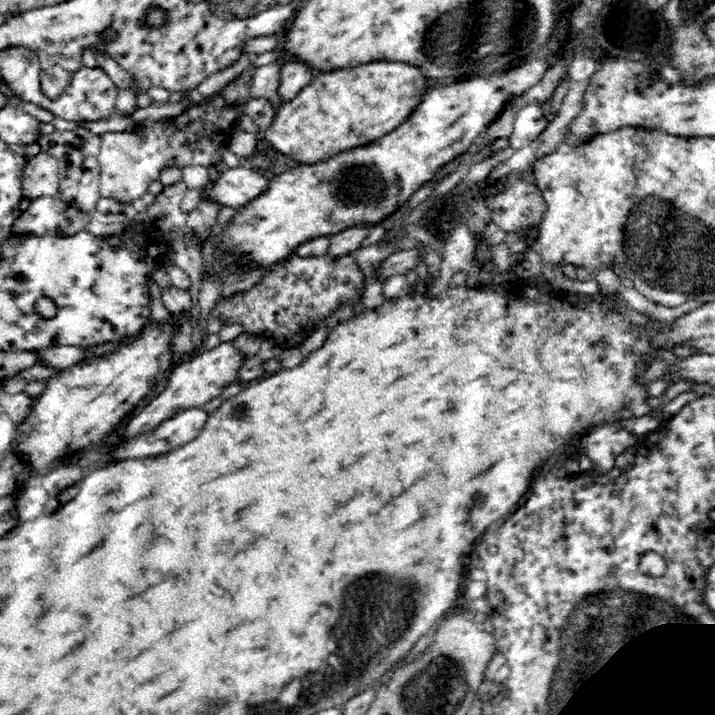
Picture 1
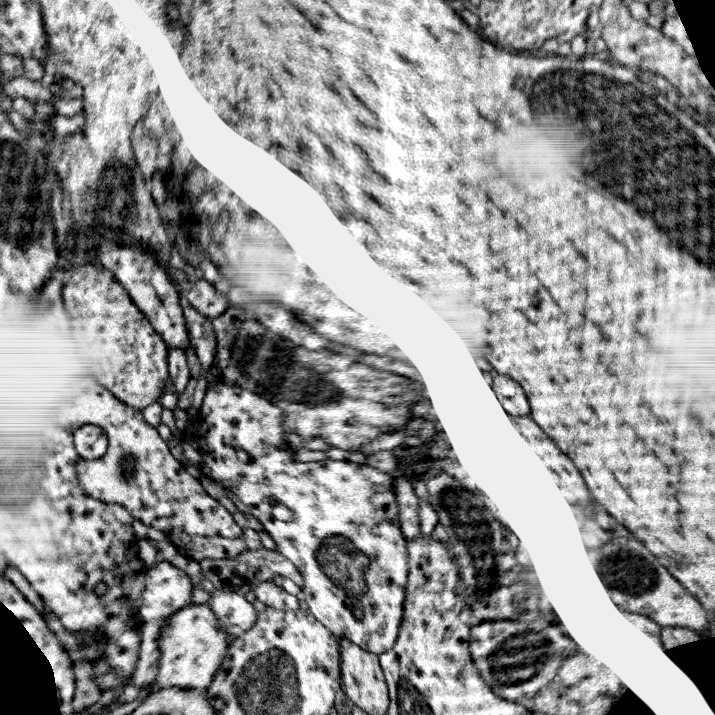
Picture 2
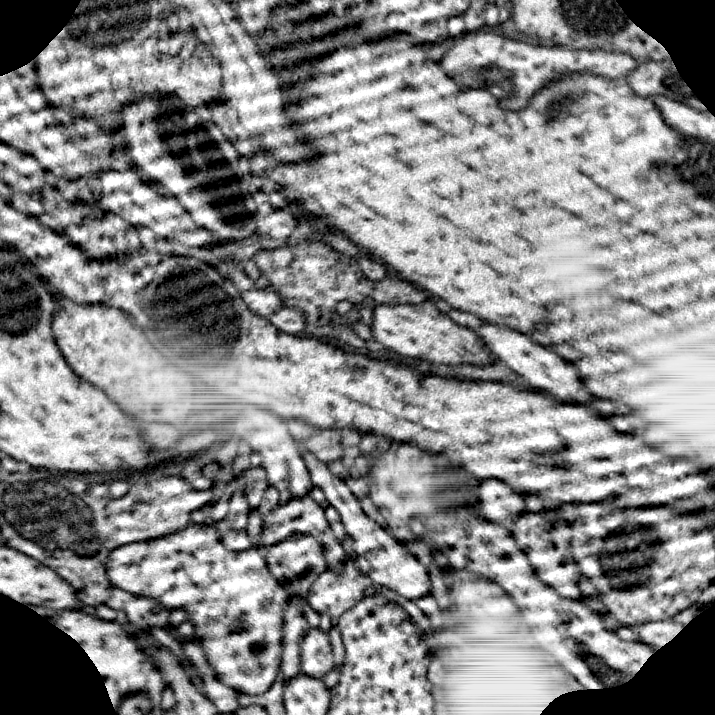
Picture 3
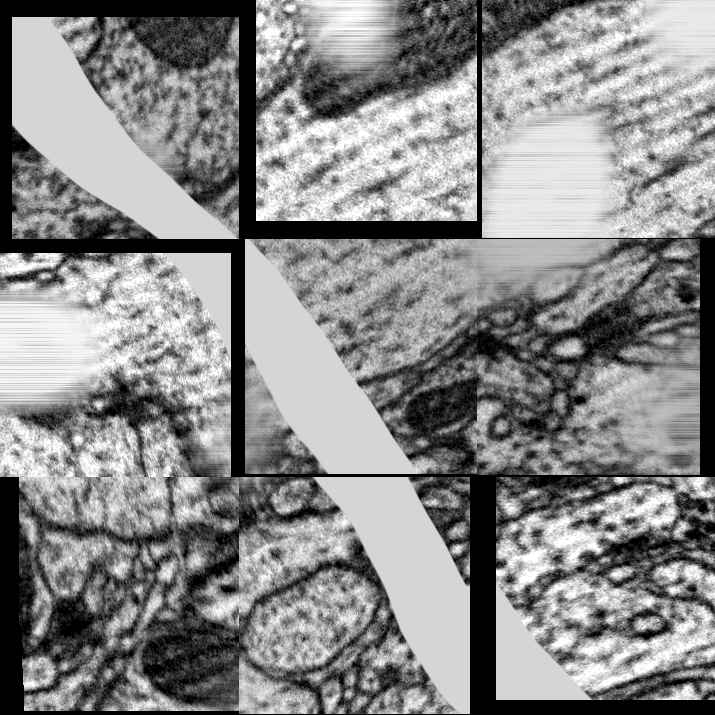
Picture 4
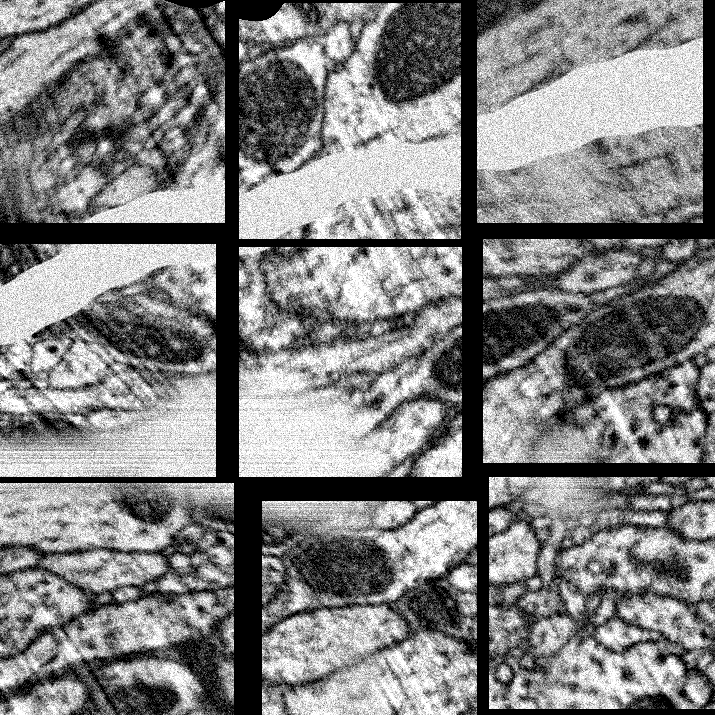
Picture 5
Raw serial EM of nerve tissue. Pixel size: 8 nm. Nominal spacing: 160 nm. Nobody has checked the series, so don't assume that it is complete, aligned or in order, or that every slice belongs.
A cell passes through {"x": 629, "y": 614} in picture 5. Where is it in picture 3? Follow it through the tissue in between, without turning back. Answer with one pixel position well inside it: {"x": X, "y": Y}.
{"x": 307, "y": 517}

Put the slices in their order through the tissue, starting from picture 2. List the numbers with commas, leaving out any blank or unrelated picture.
2, 4, 1, 3, 5

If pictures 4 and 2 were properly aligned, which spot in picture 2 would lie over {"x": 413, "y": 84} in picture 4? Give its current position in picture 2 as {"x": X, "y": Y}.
{"x": 584, "y": 172}

